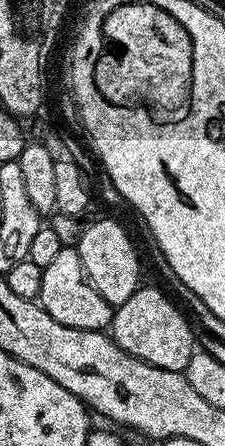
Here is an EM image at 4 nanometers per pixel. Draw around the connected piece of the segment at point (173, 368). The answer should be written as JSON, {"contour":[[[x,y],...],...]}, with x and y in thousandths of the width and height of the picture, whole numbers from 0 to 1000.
{"contour":[[[627,641],[591,659],[591,668],[573,668],[573,677],[507,693],[489,751],[551,785],[627,803],[649,816],[756,834],[827,836],[840,803],[876,787],[876,771],[849,747],[853,720],[818,706],[782,675],[778,682],[716,648]]]}

